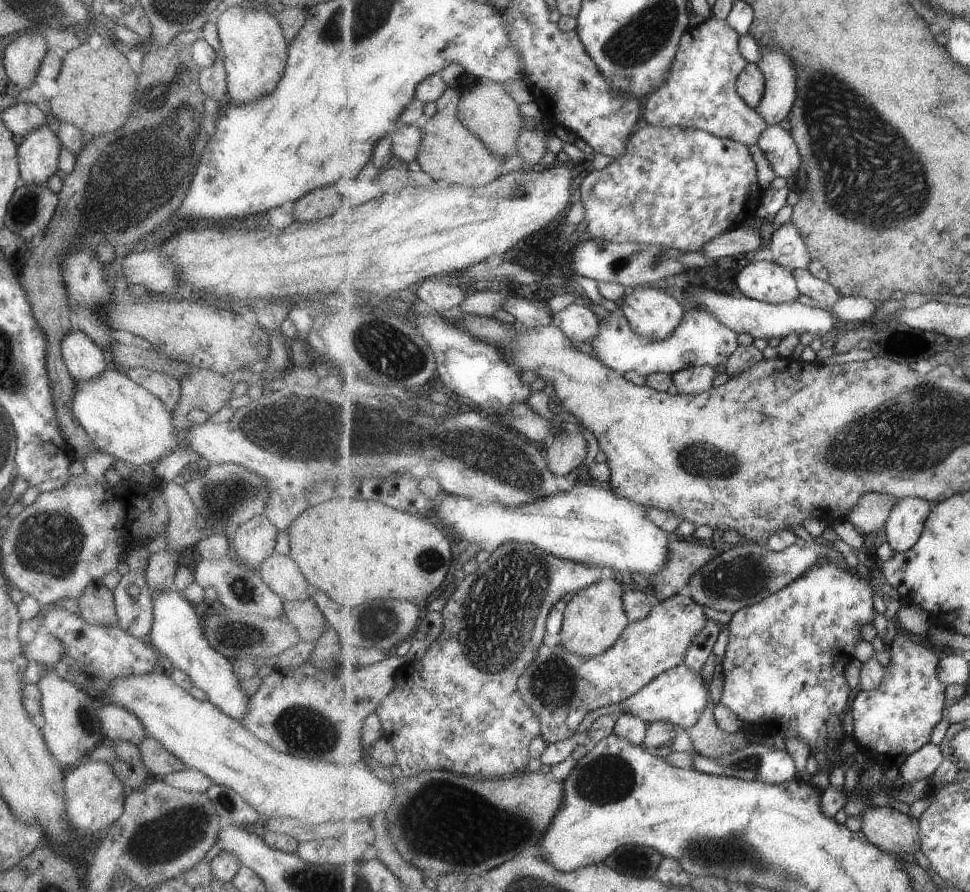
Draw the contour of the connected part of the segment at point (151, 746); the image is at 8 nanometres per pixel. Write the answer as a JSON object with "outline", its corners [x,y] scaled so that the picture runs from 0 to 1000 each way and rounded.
{"outline":[[[156,825],[147,826],[147,830],[142,834],[142,840],[144,841],[146,858],[156,871],[166,872],[176,865],[185,865],[191,860],[185,850],[180,850],[178,845],[172,843]]]}

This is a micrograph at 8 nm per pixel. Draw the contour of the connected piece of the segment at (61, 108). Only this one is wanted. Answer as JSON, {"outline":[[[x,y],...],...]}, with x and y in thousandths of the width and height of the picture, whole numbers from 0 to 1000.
{"outline":[[[90,47],[70,56],[63,68],[63,76],[59,87],[56,87],[60,96],[58,110],[51,113],[49,122],[61,136],[65,136],[80,143],[85,150],[93,150],[96,154],[104,152],[121,146],[129,139],[131,130],[137,123],[139,102],[141,101],[142,85],[135,78],[129,63],[121,56],[119,49],[107,47],[100,56],[92,53]]]}

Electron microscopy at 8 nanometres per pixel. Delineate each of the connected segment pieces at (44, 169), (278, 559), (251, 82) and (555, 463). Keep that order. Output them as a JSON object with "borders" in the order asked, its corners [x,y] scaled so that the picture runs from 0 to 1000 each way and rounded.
{"borders":[[[[48,140],[30,148],[18,164],[21,205],[47,210],[55,196],[62,196],[59,187],[61,168],[63,168],[61,156]]],[[[281,618],[264,638],[275,659],[292,675],[315,674],[320,670],[314,663],[316,650],[298,622]]],[[[257,2],[251,9],[244,6],[228,7],[222,25],[232,77],[234,108],[238,115],[253,117],[277,105],[292,85],[296,72],[296,53],[288,25],[276,9],[259,10]]],[[[578,483],[563,504],[563,516],[572,534],[589,536],[591,528],[606,513],[605,493],[595,483]]]]}

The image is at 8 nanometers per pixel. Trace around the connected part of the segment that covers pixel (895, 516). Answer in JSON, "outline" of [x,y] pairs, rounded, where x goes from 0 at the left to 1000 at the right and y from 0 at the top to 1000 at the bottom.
{"outline":[[[933,557],[921,570],[912,596],[923,620],[938,618],[947,608],[960,572],[960,563],[945,557]]]}

